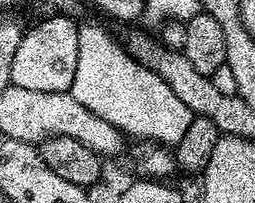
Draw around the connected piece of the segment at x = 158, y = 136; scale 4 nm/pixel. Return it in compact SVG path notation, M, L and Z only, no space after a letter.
M80 25L78 35L78 71L74 71L74 83L71 87L71 95L82 103L94 115L106 119L115 129L121 133L132 137L145 137L145 142L159 143L165 147L174 147L178 139L182 139L182 134L186 132L186 127L190 127L193 114L174 91L154 71L150 71L142 63L138 63L128 54L127 48L123 44L116 45L116 41L104 29L99 29L96 25Z

